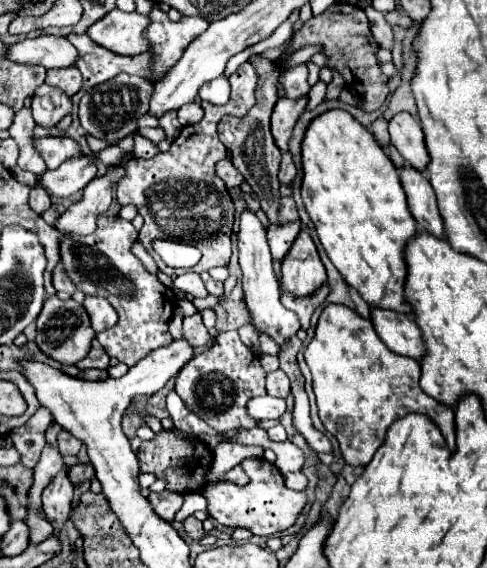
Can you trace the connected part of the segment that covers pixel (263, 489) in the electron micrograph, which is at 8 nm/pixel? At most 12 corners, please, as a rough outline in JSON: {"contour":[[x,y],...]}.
{"contour":[[244,459],[250,477],[204,489],[210,517],[266,537],[288,529],[306,495],[276,465]]}

